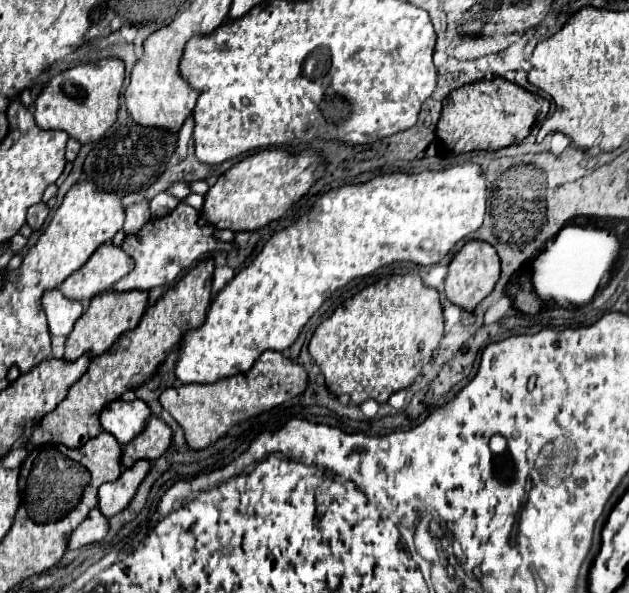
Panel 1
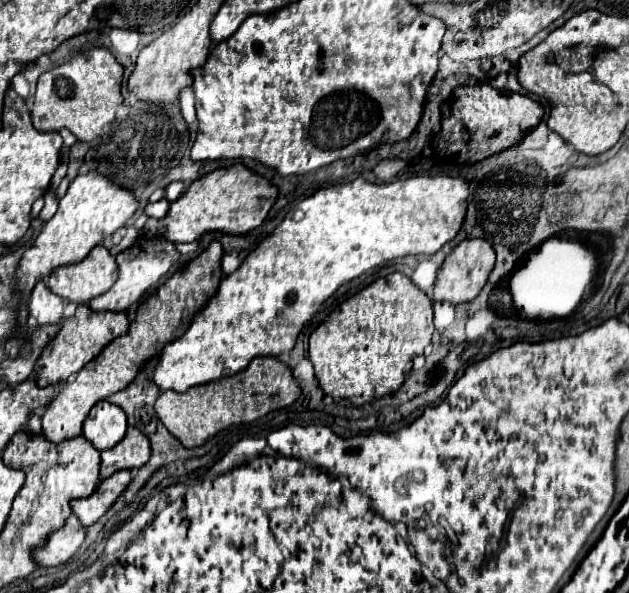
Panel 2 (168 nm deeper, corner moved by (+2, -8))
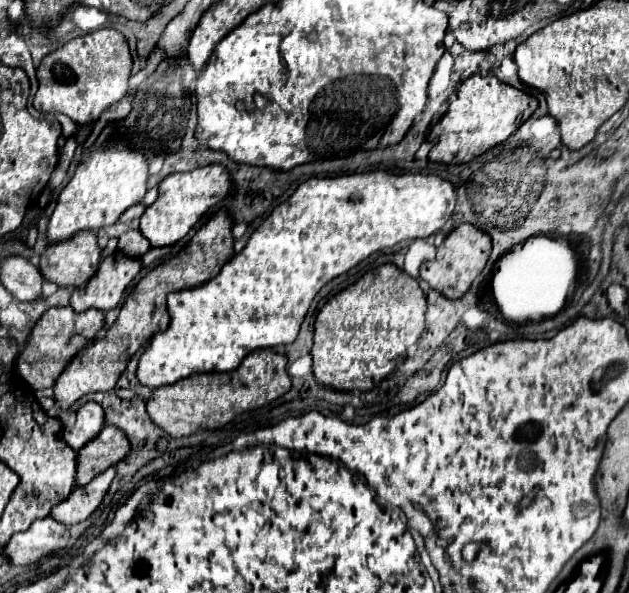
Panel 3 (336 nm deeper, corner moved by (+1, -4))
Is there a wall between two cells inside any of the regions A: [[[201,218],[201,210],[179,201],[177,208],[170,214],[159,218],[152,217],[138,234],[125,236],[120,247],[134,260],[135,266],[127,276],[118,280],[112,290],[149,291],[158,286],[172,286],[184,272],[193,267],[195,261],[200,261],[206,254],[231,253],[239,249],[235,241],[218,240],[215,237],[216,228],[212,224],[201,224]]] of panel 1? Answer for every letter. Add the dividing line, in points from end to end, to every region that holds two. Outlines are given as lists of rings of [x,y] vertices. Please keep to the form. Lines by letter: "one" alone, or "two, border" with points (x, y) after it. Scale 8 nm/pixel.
A: one

